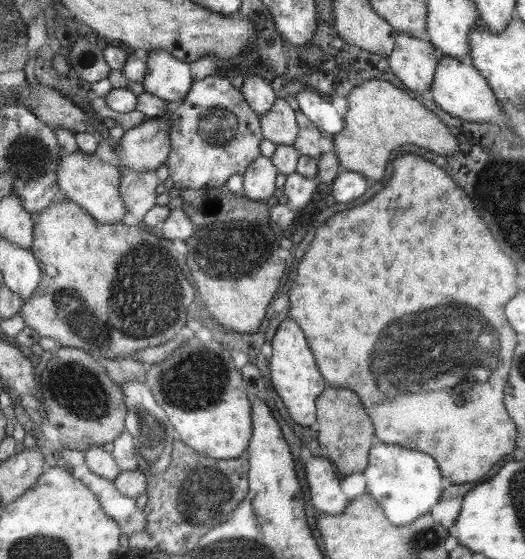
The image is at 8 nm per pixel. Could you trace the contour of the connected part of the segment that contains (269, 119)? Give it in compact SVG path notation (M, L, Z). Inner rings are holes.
M284 96L275 98L267 112L258 115L262 136L276 145L292 146L297 134L297 125L292 110Z

